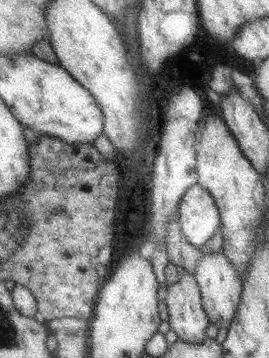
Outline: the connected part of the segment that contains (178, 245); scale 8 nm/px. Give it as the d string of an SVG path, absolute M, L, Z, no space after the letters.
M180 215L170 222L167 252L169 262L175 264L180 270L189 274L196 274L196 270L203 259L200 247L191 244L183 232L180 223Z

